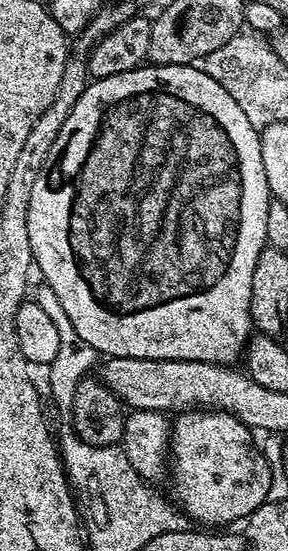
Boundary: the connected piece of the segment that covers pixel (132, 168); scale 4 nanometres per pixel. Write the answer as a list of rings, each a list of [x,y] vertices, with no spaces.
[[[143,64],[137,70],[120,72],[120,76],[93,79],[76,100],[76,108],[68,112],[56,144],[48,148],[48,160],[36,185],[32,187],[32,204],[28,204],[28,240],[32,244],[34,265],[42,273],[41,281],[56,292],[56,300],[64,307],[76,336],[96,348],[99,355],[111,358],[163,358],[164,360],[196,360],[217,366],[237,363],[252,337],[250,297],[252,272],[256,260],[267,246],[266,225],[271,204],[268,180],[264,176],[264,160],[260,160],[260,130],[252,126],[243,109],[224,88],[202,68],[188,66],[156,66]]]

